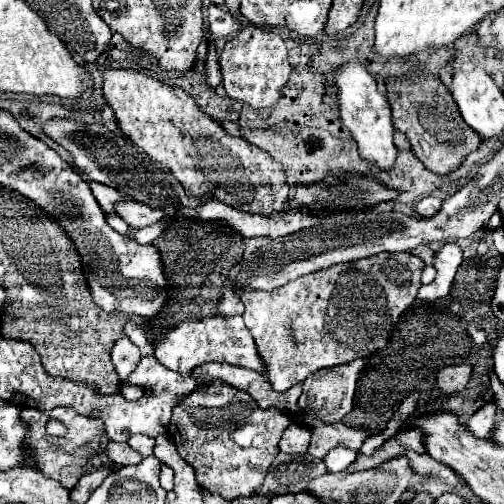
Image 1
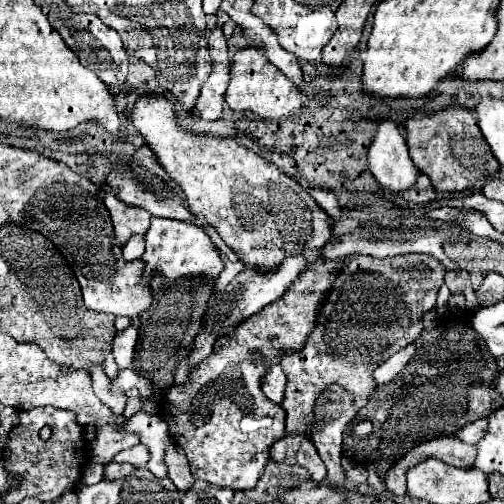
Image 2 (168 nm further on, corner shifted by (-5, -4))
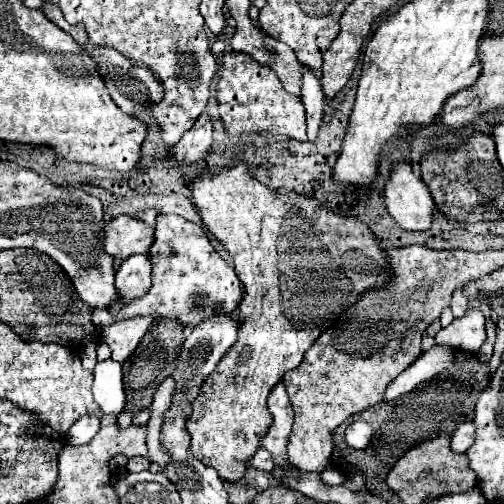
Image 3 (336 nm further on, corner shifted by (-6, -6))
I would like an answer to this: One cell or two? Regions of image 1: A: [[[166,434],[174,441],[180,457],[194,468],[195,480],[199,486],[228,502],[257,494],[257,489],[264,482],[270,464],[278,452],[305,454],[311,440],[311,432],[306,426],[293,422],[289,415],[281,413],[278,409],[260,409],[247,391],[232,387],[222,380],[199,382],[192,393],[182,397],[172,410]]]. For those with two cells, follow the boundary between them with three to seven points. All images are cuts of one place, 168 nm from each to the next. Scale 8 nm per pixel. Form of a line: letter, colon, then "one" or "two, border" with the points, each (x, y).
A: two, border (292, 421), (283, 430), (279, 439), (279, 451)

